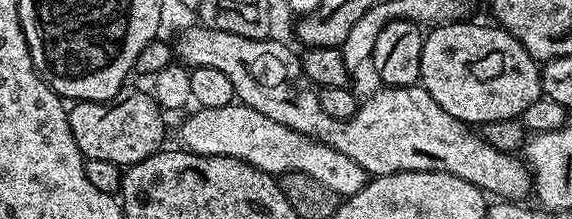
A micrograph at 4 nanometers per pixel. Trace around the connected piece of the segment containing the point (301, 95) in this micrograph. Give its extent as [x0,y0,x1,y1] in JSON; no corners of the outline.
[173,24,532,200]

